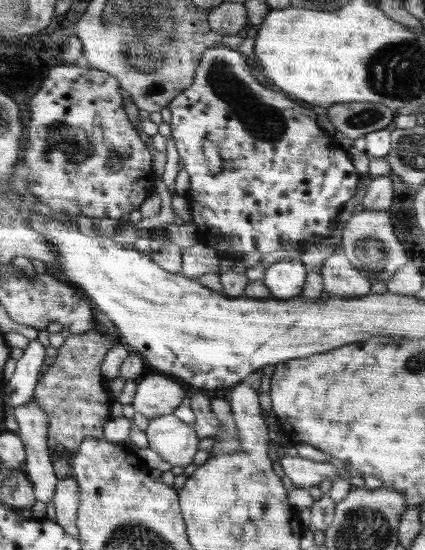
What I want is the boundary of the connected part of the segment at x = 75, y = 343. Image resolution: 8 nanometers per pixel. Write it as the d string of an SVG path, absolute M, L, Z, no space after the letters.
M98 328L90 329L84 334L70 335L65 338L63 345L57 350L57 356L54 362L48 367L33 393L33 399L39 402L39 405L46 411L48 419L47 441L50 450L58 444L65 448L65 455L75 452L80 443L86 438L97 438L102 440L104 436L104 425L113 418L111 413L111 404L114 402L108 390L108 379L101 371L102 361L110 350L117 343L117 338L110 337L102 333Z

